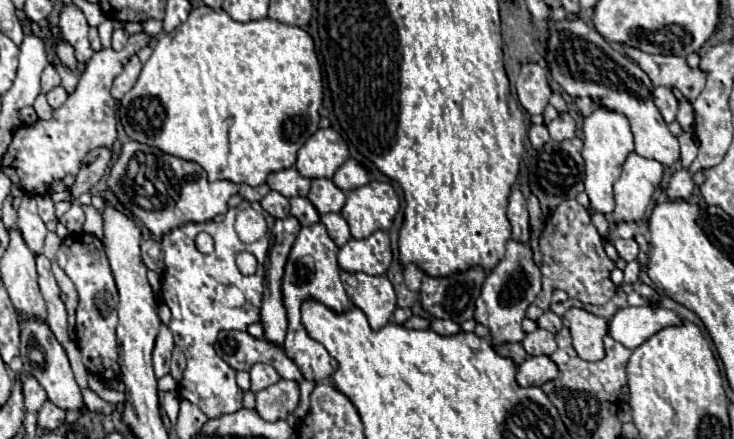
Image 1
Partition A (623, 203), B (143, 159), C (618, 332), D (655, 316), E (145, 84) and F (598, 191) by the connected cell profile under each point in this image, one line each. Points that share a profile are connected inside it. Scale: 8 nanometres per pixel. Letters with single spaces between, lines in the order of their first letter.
A
B
C D
E
F

